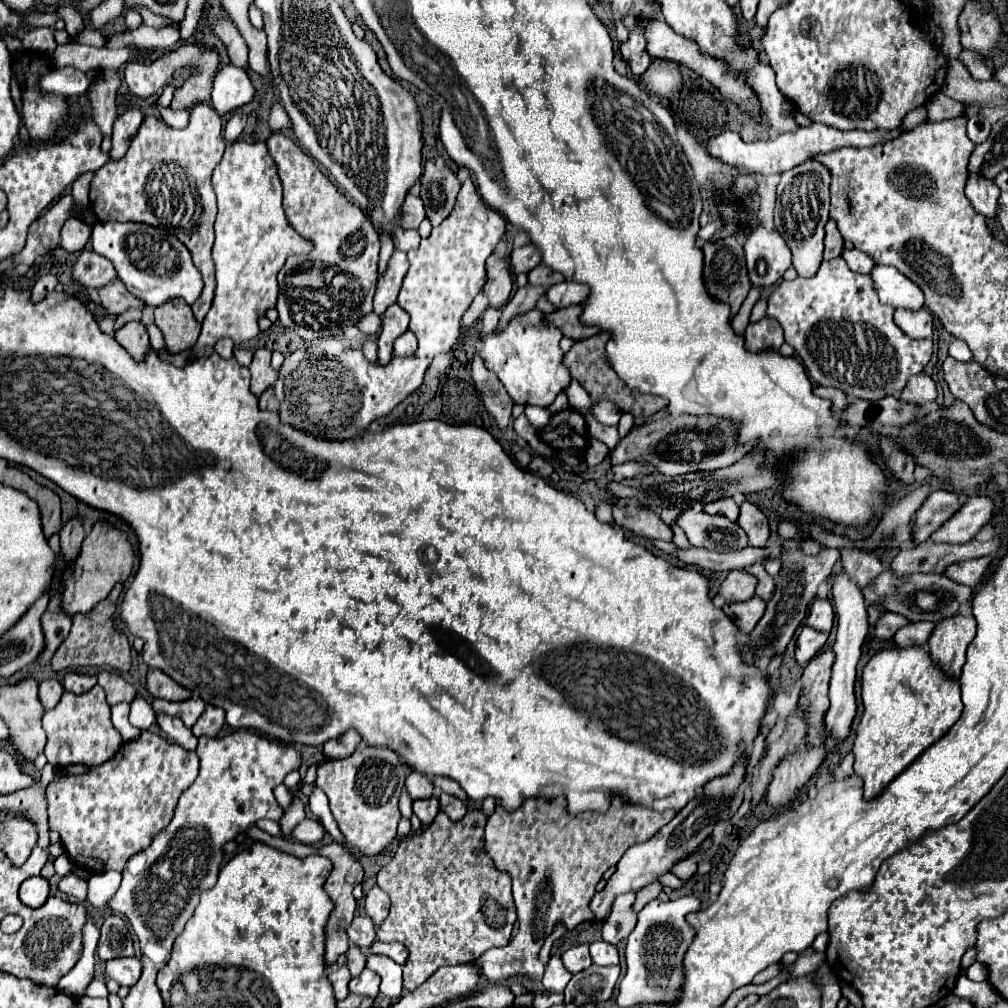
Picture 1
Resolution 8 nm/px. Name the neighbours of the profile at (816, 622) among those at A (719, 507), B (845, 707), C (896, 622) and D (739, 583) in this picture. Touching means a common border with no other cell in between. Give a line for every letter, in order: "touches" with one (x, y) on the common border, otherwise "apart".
A: apart
B: touches (833, 608)
C: apart
D: apart

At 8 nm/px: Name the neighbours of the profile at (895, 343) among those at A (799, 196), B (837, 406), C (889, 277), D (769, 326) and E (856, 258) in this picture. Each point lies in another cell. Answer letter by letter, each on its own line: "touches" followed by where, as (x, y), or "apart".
A: touches (814, 274)
B: touches (833, 388)
C: touches (877, 295)
D: touches (779, 324)
E: touches (850, 268)

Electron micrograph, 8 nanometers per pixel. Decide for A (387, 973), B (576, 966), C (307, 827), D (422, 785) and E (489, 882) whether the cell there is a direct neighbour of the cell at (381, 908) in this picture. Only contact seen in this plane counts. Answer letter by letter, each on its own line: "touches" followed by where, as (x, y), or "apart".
A: apart
B: apart
C: apart
D: apart
E: touches (389, 903)

